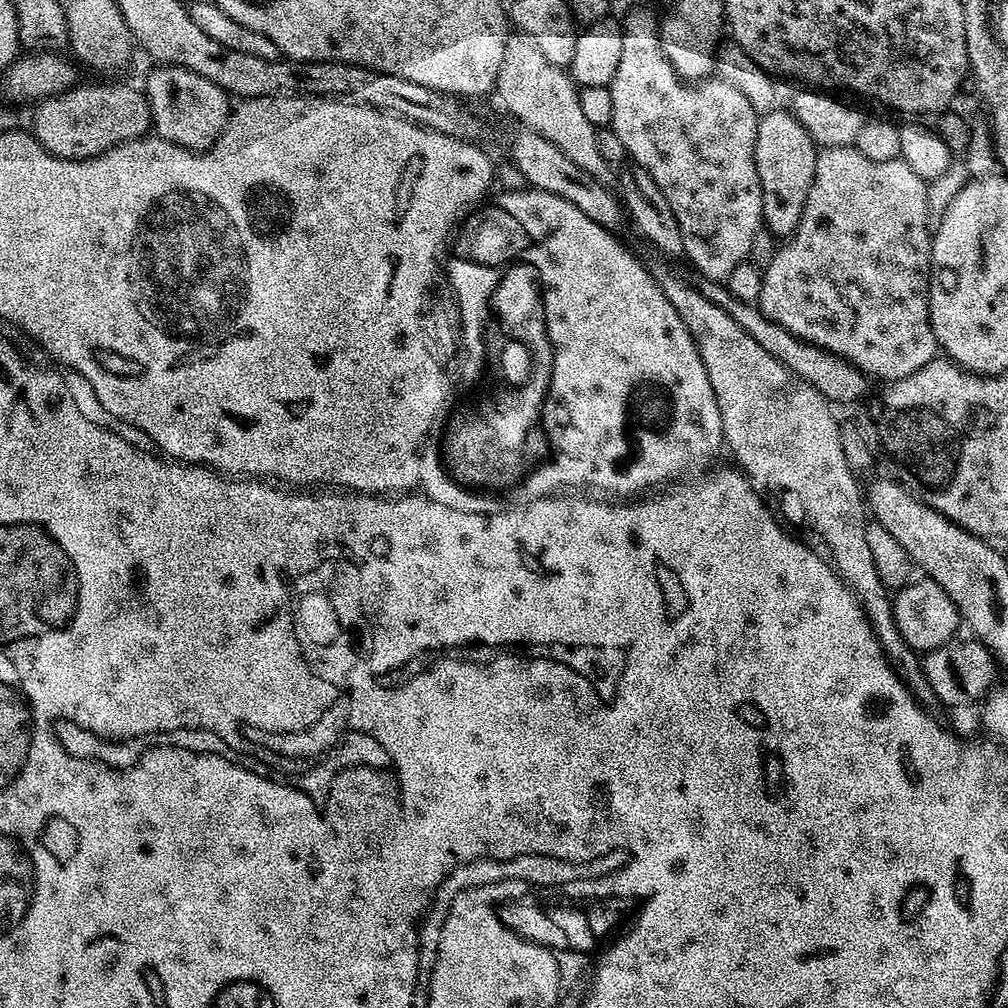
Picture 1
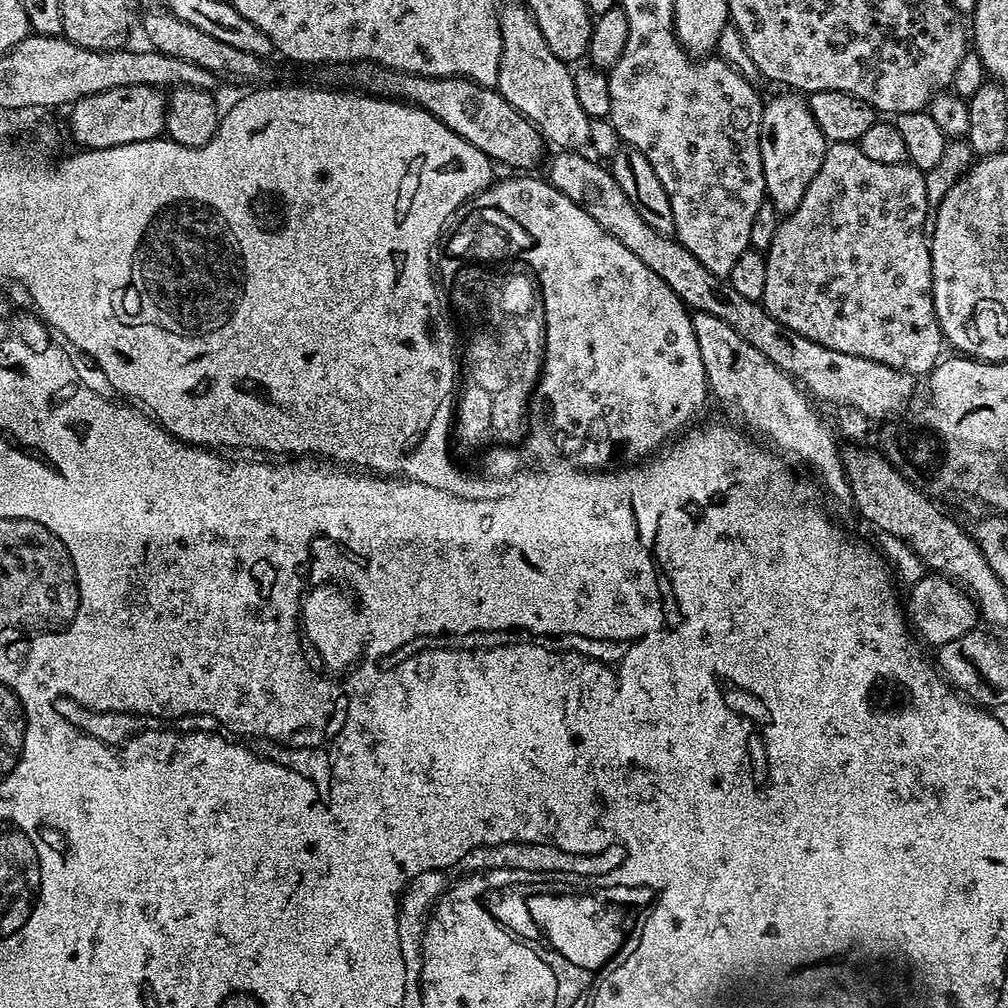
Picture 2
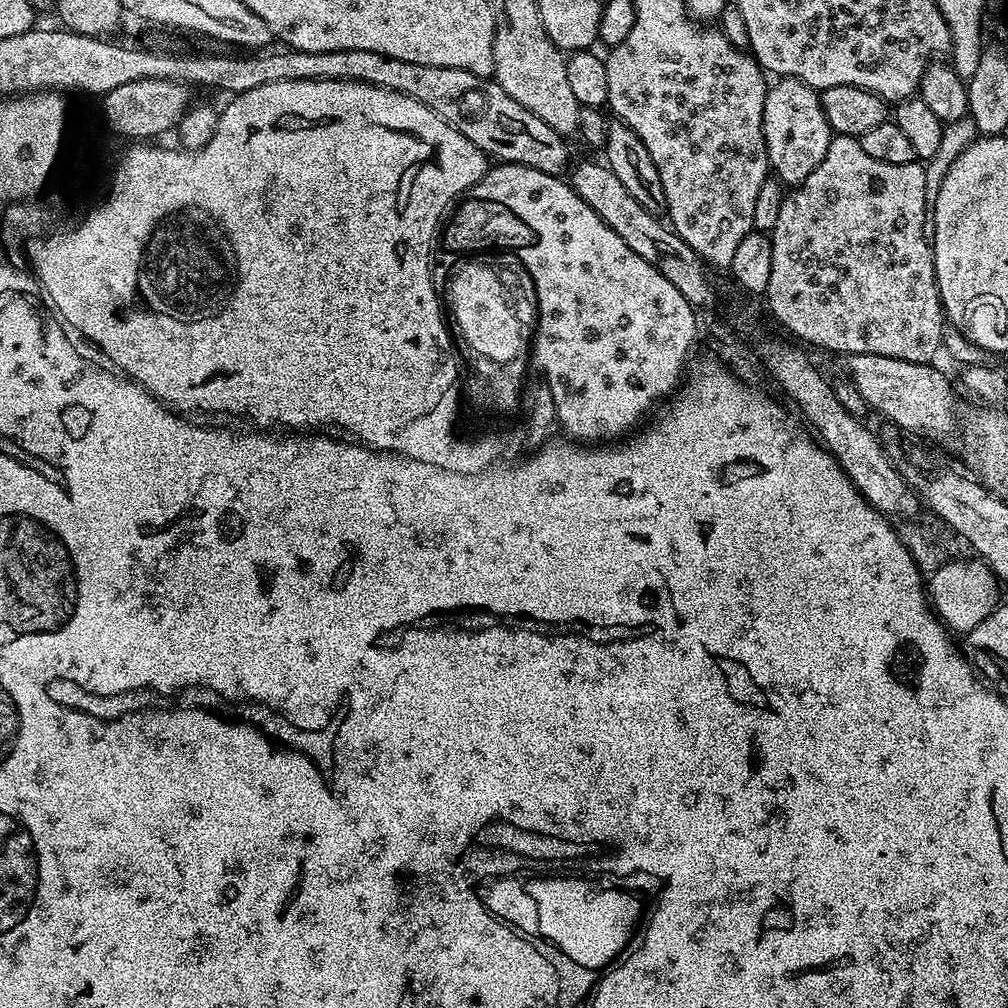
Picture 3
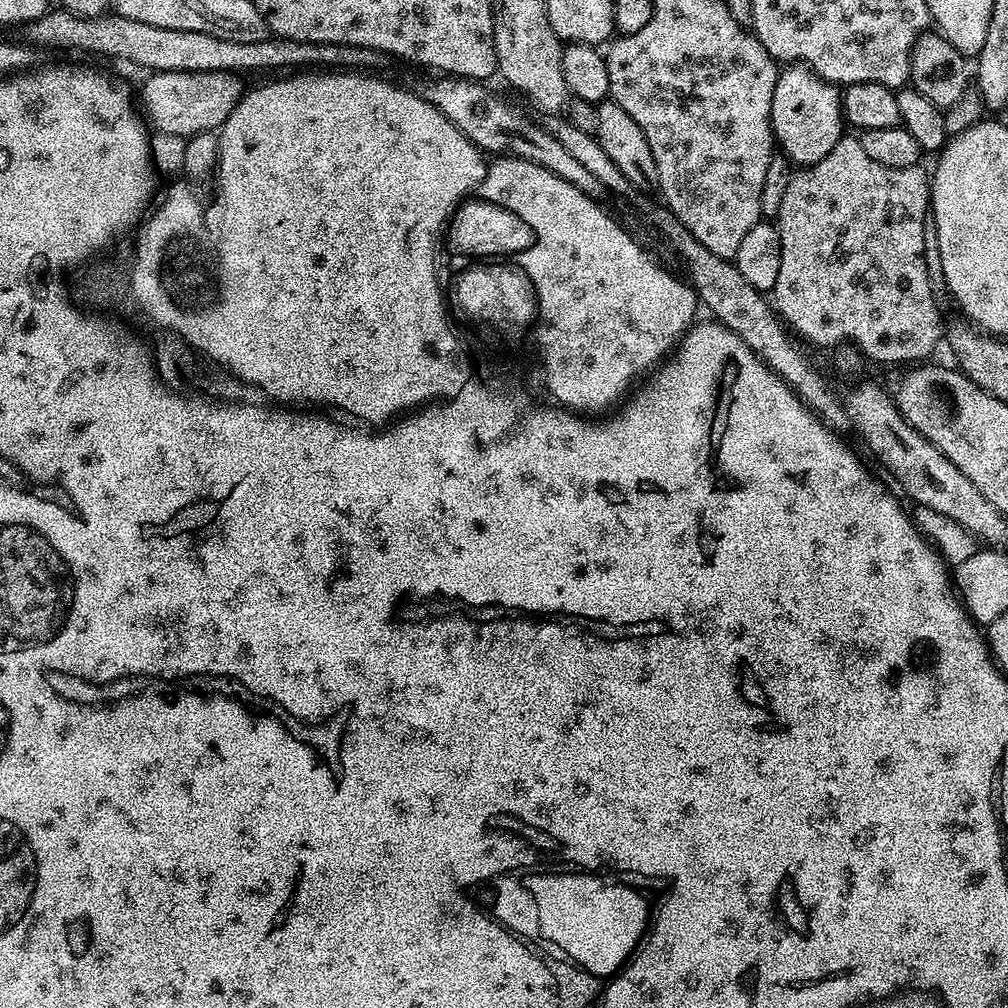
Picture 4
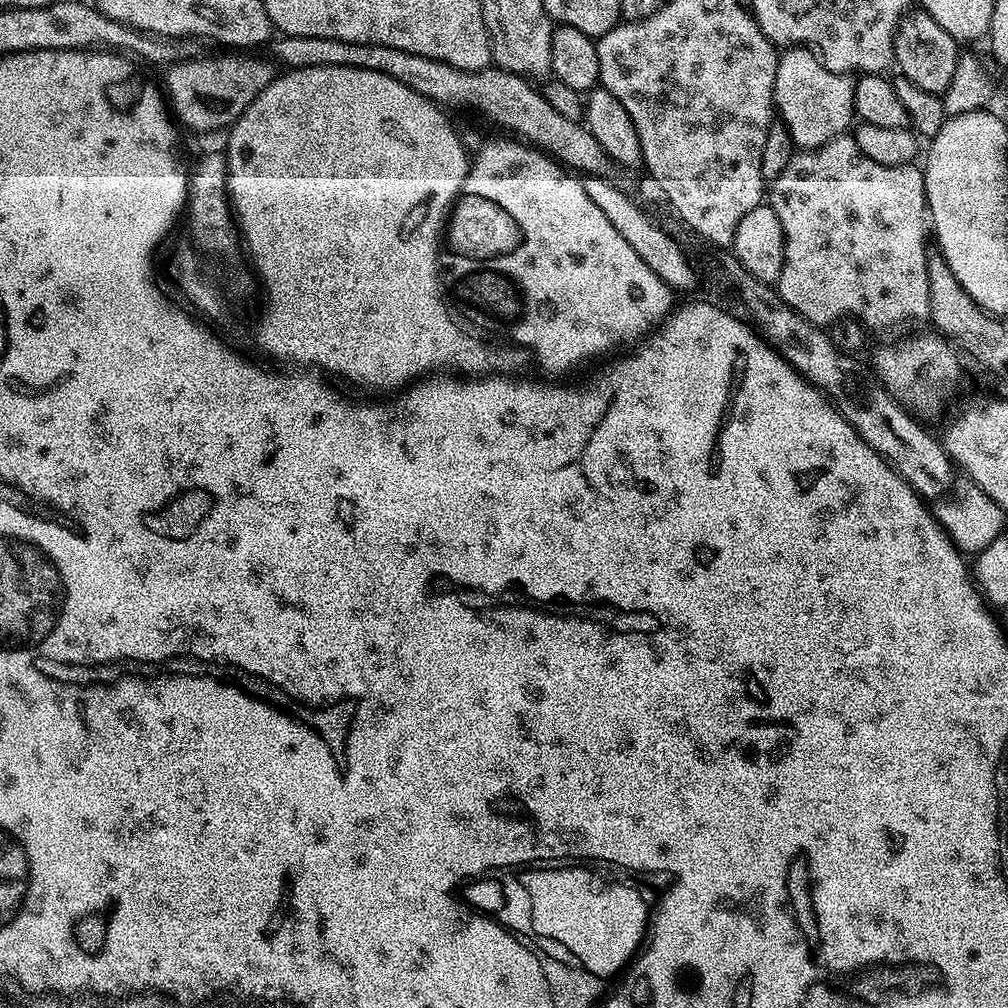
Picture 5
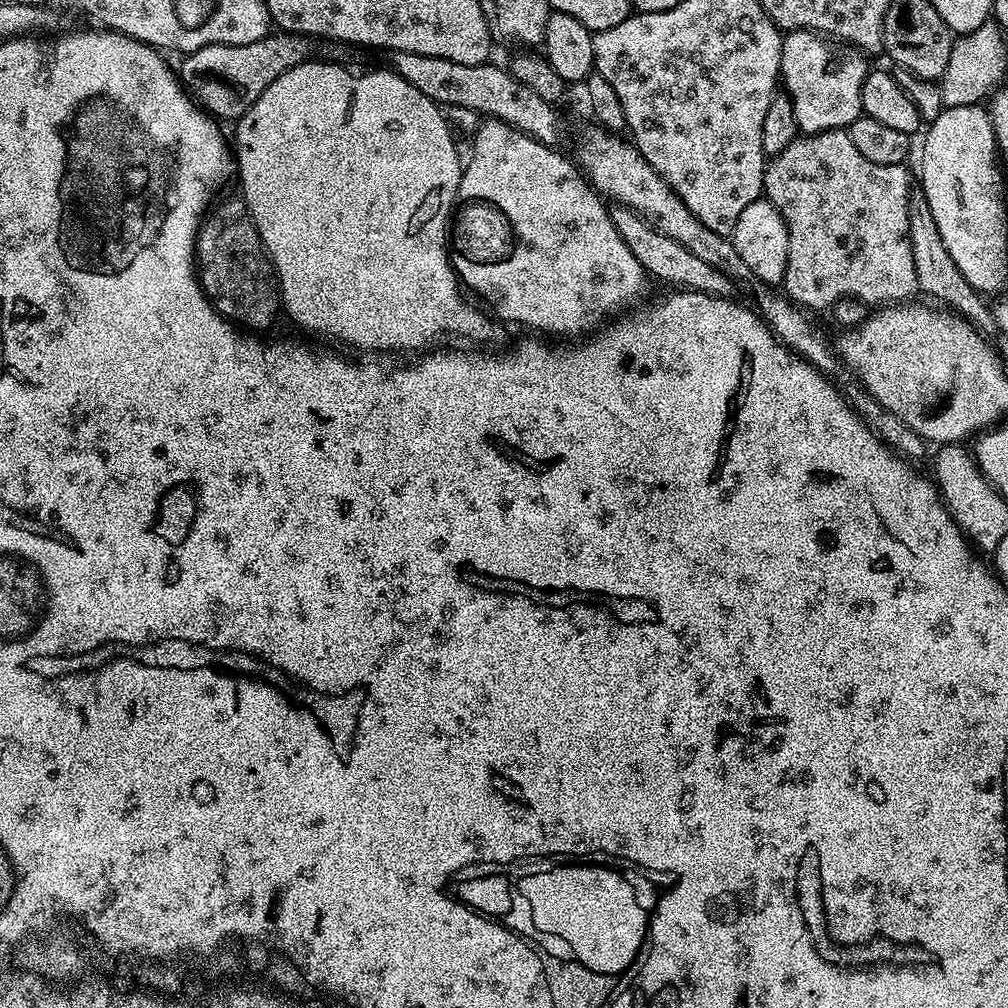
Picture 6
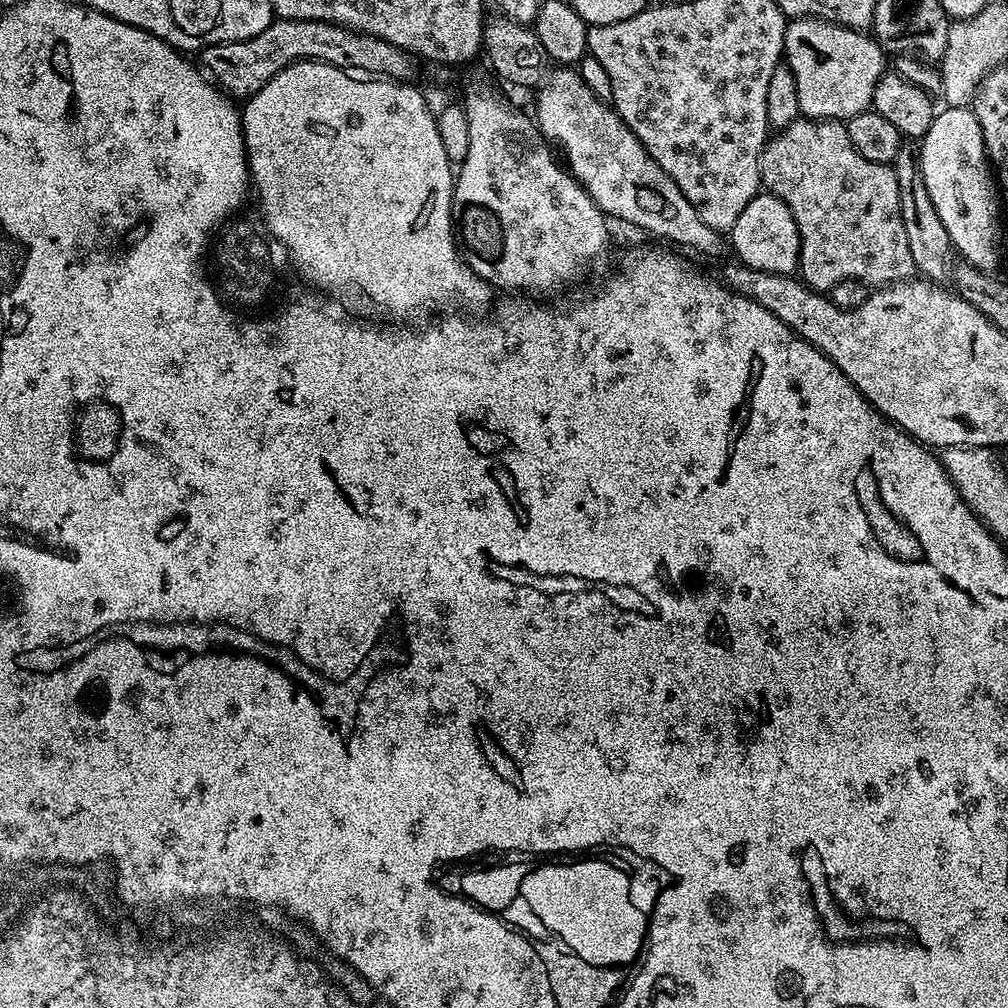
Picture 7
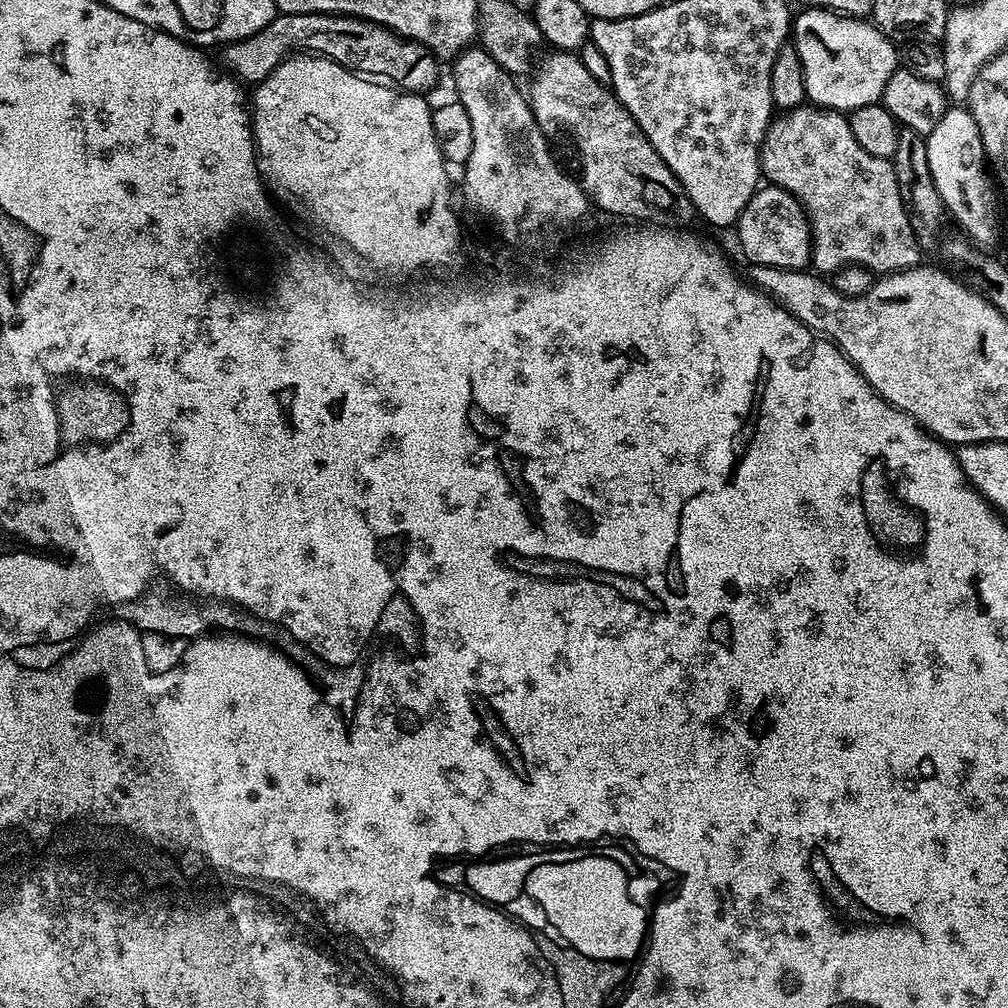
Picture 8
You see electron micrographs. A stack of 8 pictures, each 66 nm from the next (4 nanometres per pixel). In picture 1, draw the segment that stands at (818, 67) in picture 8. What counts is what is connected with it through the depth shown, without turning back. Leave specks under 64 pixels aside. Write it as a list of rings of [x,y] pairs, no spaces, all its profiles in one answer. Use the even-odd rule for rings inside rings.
[[[791,111],[765,112],[759,117],[754,142],[754,162],[758,170],[760,189],[764,195],[762,224],[776,238],[791,236],[802,218],[806,194],[810,194],[810,186],[814,182],[817,151],[810,134],[802,126],[802,122],[794,119]]]

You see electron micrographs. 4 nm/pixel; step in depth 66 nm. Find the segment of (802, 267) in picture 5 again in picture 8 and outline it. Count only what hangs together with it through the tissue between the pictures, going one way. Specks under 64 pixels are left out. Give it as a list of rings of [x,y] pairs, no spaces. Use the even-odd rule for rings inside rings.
[[[801,106],[777,115],[760,143],[760,170],[769,185],[785,188],[804,207],[808,223],[812,225],[810,264],[817,273],[833,274],[844,265],[860,265],[873,274],[887,274],[915,268],[921,263],[922,249],[910,226],[892,161],[874,158],[874,154],[858,146],[845,113],[833,112],[830,108]]]

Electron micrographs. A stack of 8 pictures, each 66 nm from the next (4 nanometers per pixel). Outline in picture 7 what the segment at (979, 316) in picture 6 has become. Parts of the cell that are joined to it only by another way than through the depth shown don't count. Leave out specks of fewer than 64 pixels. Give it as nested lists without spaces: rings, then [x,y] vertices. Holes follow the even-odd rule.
[[[910,142],[903,143],[892,165],[898,178],[902,226],[906,226],[906,242],[910,242],[910,258],[914,258],[916,272],[923,279],[943,285],[953,279],[958,260],[954,255],[950,234],[946,234],[946,226],[942,226],[942,218],[938,218],[934,202],[930,202],[930,190],[926,190],[926,182],[922,178],[920,169],[919,147]]]

